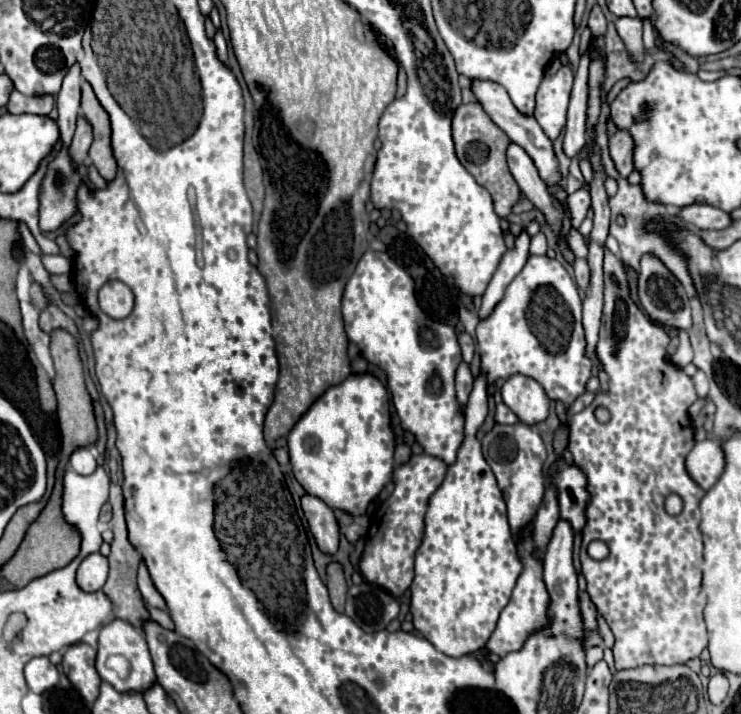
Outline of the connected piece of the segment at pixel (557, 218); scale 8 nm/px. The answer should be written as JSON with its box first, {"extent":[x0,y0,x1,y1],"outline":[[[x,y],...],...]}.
{"extent":[507,144,575,264],"outline":[[[511,144],[507,148],[507,162],[509,162],[509,170],[511,170],[515,182],[519,184],[521,192],[525,194],[525,198],[531,200],[533,206],[543,212],[551,232],[557,236],[557,244],[559,244],[559,250],[561,250],[563,258],[569,264],[573,264],[575,262],[575,254],[567,246],[565,236],[561,236],[563,214],[555,208],[553,198],[549,196],[543,180],[537,176],[537,168],[533,168],[533,160],[529,160],[529,156],[525,156],[525,152],[521,152],[521,148],[517,148],[517,144]]]}

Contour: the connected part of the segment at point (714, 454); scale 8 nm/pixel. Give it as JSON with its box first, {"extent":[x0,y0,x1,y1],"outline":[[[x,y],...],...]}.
{"extent":[687,438,725,490],"outline":[[[711,438],[697,442],[687,456],[687,470],[703,490],[709,490],[725,470],[725,454],[721,442]]]}

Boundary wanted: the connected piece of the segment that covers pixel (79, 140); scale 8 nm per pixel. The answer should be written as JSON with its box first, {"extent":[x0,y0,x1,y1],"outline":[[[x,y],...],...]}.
{"extent":[69,114,93,164],"outline":[[[79,114],[77,116],[77,130],[75,130],[75,136],[73,136],[73,142],[71,142],[71,148],[69,148],[71,158],[81,164],[87,158],[91,142],[93,142],[91,124],[87,122],[87,118],[83,114]]]}

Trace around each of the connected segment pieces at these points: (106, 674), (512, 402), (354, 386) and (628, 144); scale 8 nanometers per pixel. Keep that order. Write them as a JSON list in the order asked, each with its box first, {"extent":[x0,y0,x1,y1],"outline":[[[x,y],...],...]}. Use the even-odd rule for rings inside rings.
[{"extent":[97,620,157,692],"outline":[[[113,620],[111,624],[103,626],[101,632],[99,632],[99,648],[97,648],[97,672],[101,674],[101,678],[105,682],[109,682],[117,692],[145,692],[149,686],[153,686],[157,682],[157,676],[155,676],[155,670],[153,670],[153,660],[151,660],[151,654],[149,654],[149,646],[147,646],[147,640],[145,640],[145,634],[143,630],[139,628],[133,628],[131,624],[125,624],[125,620]],[[113,654],[121,654],[125,656],[129,662],[131,662],[131,672],[129,676],[123,680],[119,678],[115,672],[111,672],[105,662],[109,656]]]},{"extent":[501,374,551,426],"outline":[[[521,374],[511,376],[501,388],[501,396],[523,424],[533,426],[537,422],[543,422],[549,414],[551,400],[545,394],[543,386],[533,378]]]},{"extent":[287,374,395,516],"outline":[[[349,374],[343,382],[329,386],[299,418],[287,436],[290,465],[297,482],[307,494],[321,498],[329,508],[339,508],[347,514],[361,516],[381,488],[391,480],[395,436],[391,430],[389,394],[387,388],[371,374]]]},{"extent":[609,130,633,176],"outline":[[[619,130],[609,138],[609,150],[611,158],[619,170],[621,176],[629,176],[633,172],[633,138],[627,130]]]}]

